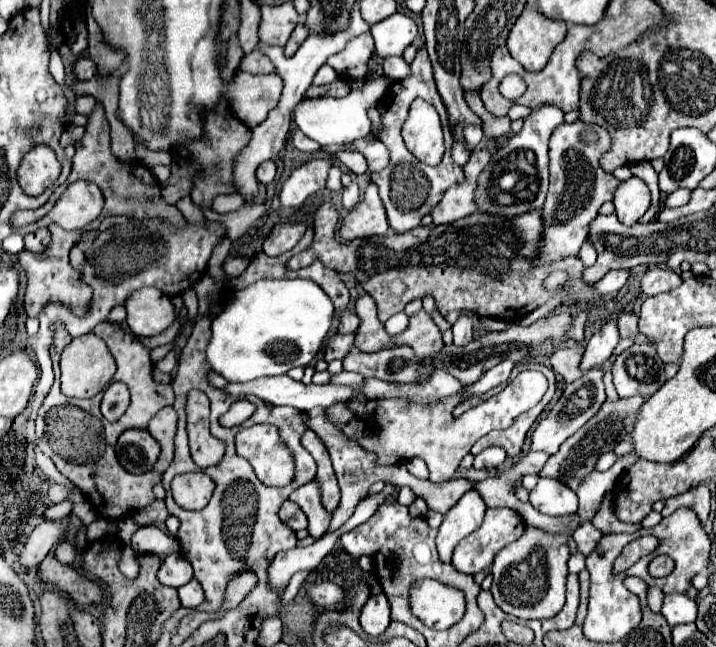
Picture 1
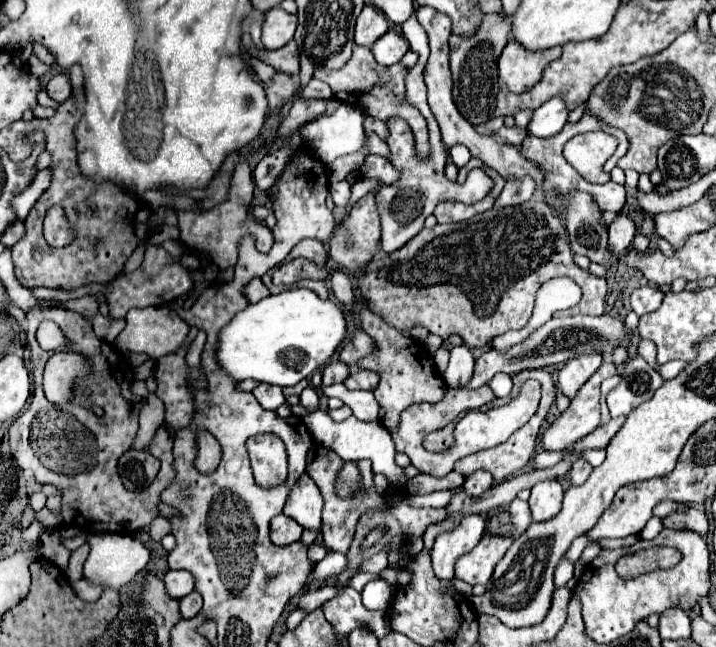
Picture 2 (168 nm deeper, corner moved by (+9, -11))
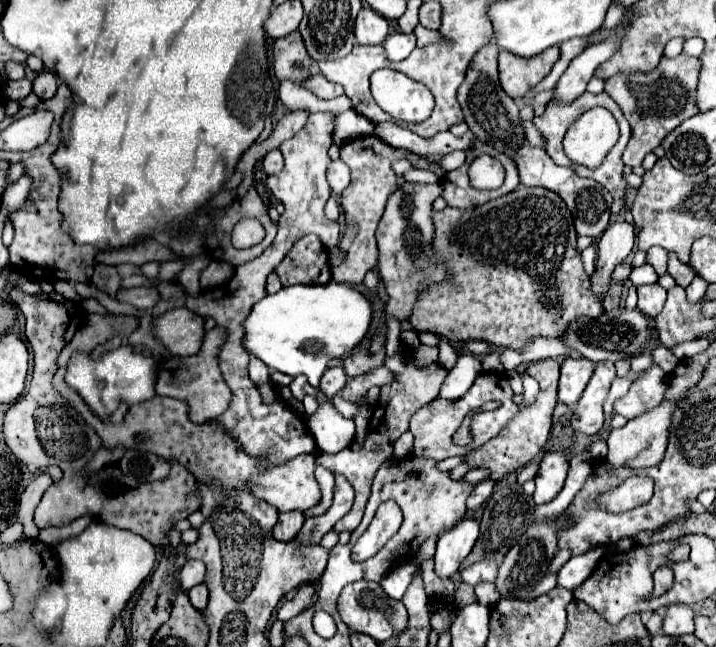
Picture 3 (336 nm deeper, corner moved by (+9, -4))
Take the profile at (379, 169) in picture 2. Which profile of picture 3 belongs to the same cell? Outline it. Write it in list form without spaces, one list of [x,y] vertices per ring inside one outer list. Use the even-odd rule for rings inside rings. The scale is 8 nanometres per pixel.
[[[408,170],[402,174],[406,182],[436,182],[438,176],[434,176],[432,172],[424,172],[424,170]]]

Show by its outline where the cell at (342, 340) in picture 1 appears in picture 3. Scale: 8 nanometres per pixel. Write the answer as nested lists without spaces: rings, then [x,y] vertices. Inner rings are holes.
[[[334,366],[334,368],[328,368],[324,372],[324,376],[320,380],[320,390],[326,392],[328,398],[332,398],[334,394],[338,394],[344,388],[346,382],[348,382],[348,376],[346,376],[344,368],[342,366]]]

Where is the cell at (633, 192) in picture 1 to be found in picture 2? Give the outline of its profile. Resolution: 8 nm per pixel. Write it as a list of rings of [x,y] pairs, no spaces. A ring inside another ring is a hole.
[[[618,215],[612,225],[608,227],[608,233],[610,233],[610,239],[608,239],[608,247],[610,251],[620,257],[628,251],[628,247],[632,245],[632,239],[634,239],[634,233],[636,233],[636,227],[634,227],[634,221],[628,219],[626,215]]]

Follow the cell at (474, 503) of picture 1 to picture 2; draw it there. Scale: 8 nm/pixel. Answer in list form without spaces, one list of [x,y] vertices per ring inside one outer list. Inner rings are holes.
[[[466,515],[466,519],[462,519],[462,523],[454,529],[454,531],[446,531],[446,533],[440,533],[436,537],[436,543],[430,551],[430,557],[432,557],[432,565],[434,565],[434,573],[438,579],[454,579],[454,563],[458,557],[470,553],[482,539],[482,533],[484,533],[484,525],[486,525],[486,519],[482,515]]]

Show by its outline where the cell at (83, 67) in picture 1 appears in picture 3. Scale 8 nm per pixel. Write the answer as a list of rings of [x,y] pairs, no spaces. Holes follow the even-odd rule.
[[[44,70],[38,74],[38,78],[34,80],[34,88],[32,88],[42,100],[48,100],[56,94],[58,90],[58,80],[56,80],[56,74],[50,72],[50,70]]]

